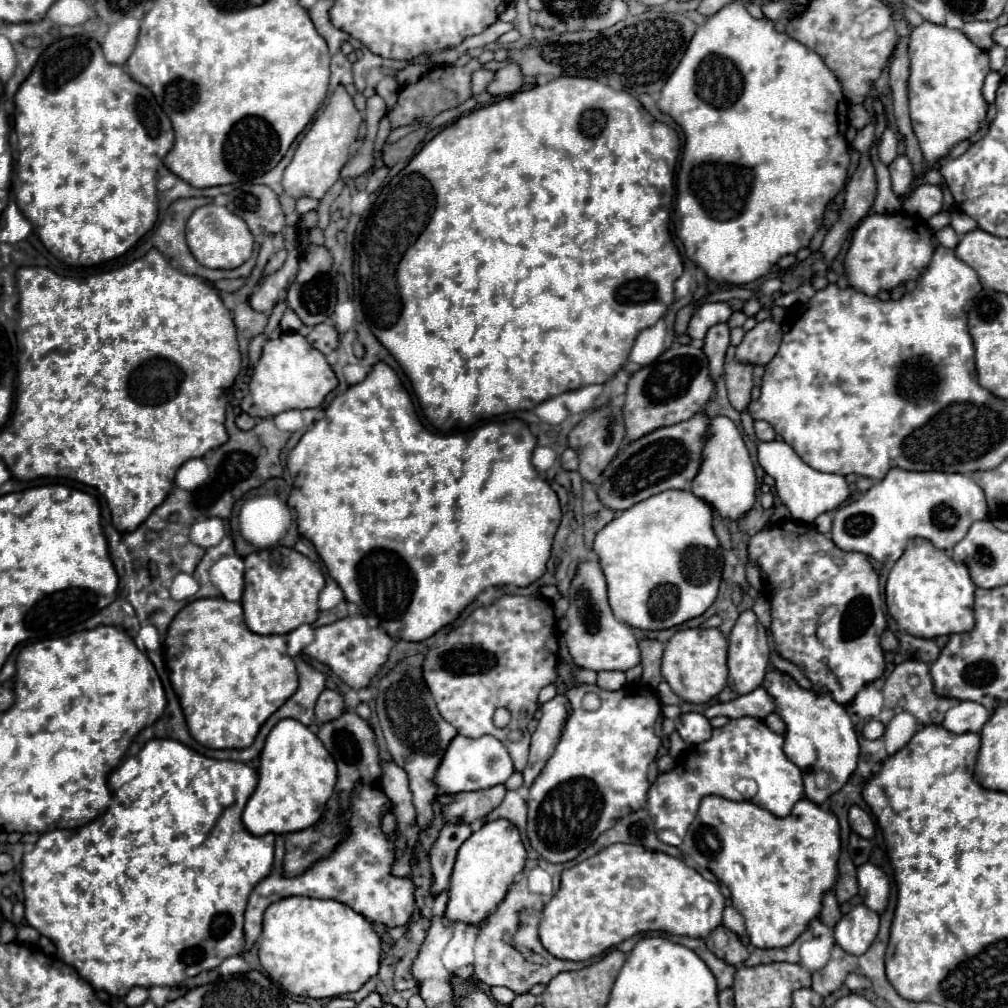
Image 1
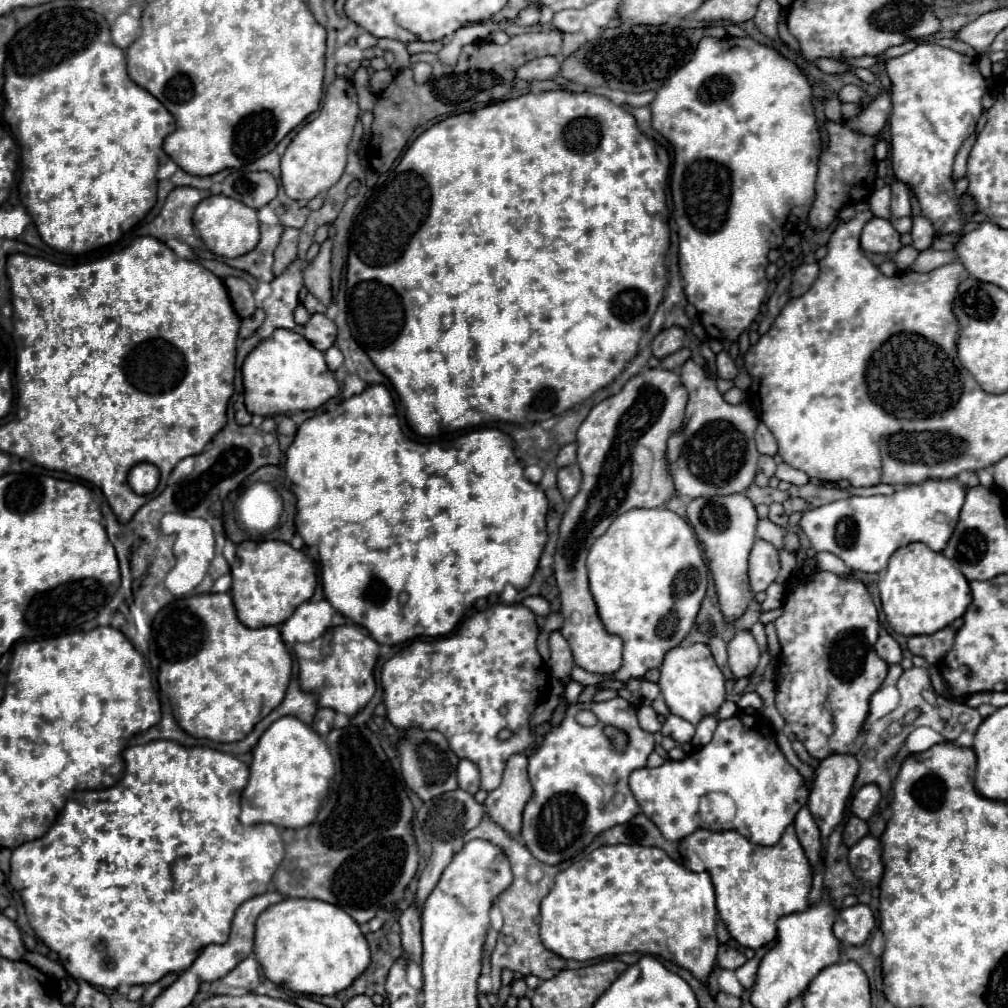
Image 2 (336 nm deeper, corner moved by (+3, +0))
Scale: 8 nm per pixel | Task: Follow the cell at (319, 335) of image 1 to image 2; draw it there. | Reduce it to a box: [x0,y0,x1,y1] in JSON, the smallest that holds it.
[303,313,337,351]

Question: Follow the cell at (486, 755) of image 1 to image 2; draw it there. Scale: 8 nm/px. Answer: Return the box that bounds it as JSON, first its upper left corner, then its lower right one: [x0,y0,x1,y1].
[457,759,479,795]

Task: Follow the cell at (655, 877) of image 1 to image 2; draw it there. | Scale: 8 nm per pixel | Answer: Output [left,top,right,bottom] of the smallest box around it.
[541,844,719,985]

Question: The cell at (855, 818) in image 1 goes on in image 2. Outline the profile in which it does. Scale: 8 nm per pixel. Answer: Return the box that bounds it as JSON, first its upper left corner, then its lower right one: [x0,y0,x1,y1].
[851,783,881,819]

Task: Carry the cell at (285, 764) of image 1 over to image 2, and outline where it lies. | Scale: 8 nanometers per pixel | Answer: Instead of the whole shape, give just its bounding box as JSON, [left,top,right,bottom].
[241,717,335,829]

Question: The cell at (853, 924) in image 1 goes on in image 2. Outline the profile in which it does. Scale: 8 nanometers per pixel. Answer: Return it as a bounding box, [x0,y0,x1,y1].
[833,905,875,945]

